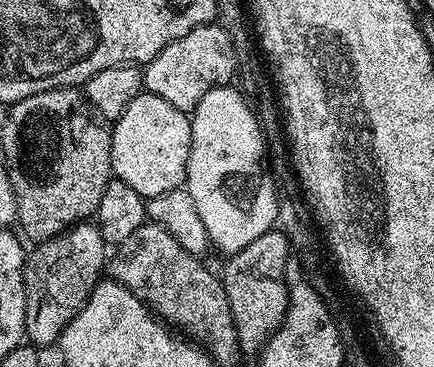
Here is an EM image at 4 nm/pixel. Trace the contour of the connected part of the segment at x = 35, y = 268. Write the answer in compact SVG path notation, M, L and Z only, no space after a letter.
M78 223L56 233L54 237L38 240L25 259L25 337L34 346L49 345L58 340L62 328L85 305L92 290L99 284L101 269L107 265L107 242L93 223Z

